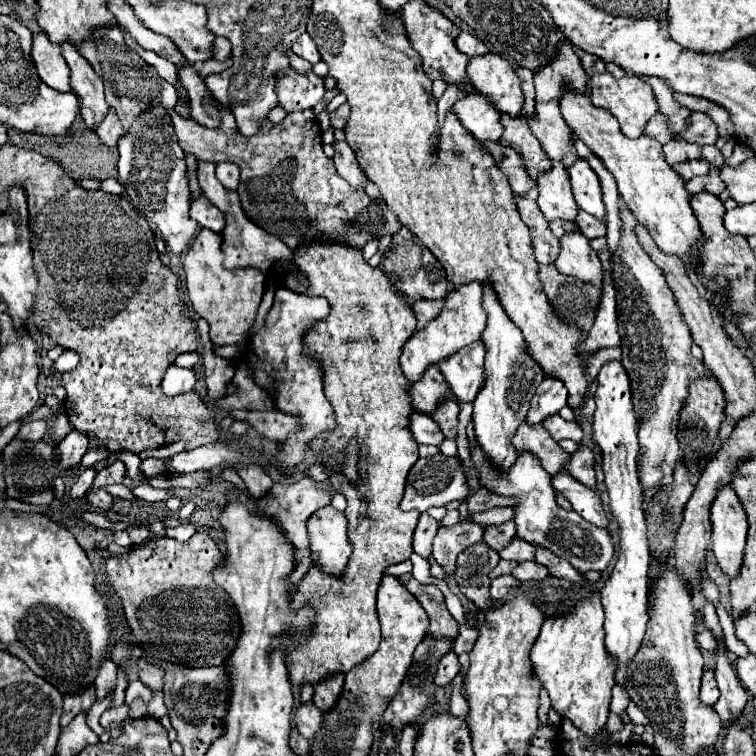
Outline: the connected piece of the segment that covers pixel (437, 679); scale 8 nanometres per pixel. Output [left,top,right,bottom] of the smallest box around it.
[434,651,460,687]

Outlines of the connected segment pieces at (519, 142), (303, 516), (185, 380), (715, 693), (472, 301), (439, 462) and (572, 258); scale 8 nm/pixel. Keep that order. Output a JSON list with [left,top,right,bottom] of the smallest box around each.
[[500,113,552,177],[258,477,338,583],[162,365,196,397],[700,669,720,705],[400,281,486,381],[400,453,468,511],[554,227,602,285]]

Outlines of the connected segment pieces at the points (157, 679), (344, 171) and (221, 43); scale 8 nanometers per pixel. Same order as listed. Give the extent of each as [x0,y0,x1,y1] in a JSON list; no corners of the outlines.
[[138,659,164,691],[334,141,366,187],[212,37,230,61]]

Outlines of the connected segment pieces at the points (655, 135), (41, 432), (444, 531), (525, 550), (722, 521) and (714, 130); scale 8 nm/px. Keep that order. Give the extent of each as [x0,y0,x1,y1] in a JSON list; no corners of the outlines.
[[644,113,670,143],[16,419,50,441],[434,523,484,575],[498,537,534,563],[712,485,748,579],[682,111,718,145]]

